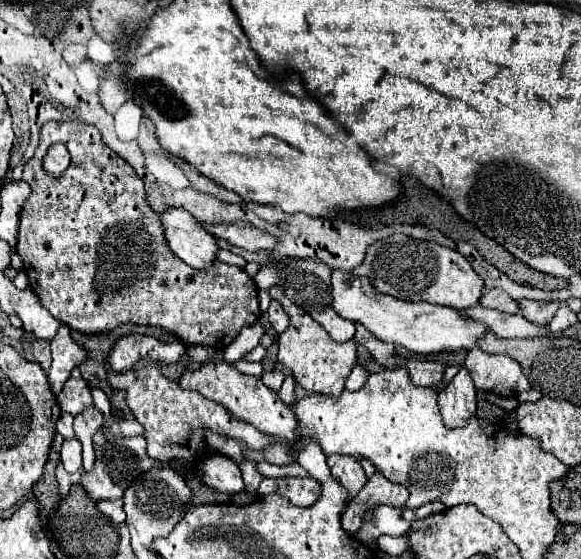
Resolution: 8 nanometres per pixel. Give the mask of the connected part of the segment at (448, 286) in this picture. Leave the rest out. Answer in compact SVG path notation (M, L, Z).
M395 234L385 240L375 242L363 260L353 270L355 276L369 276L371 284L393 298L409 300L409 302L429 302L439 306L451 306L455 310L463 310L479 304L483 292L483 280L471 268L471 264L451 248L441 244L415 240L405 234Z

